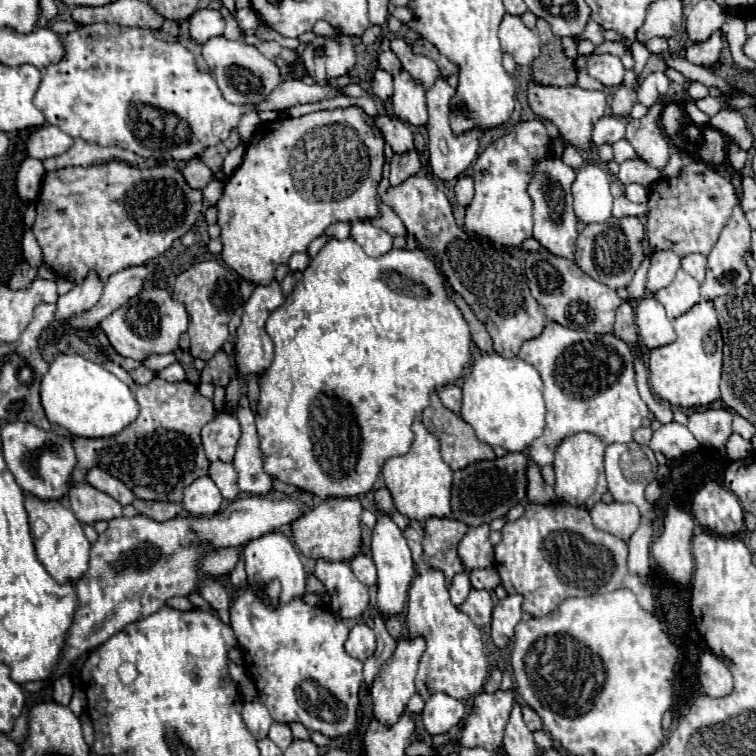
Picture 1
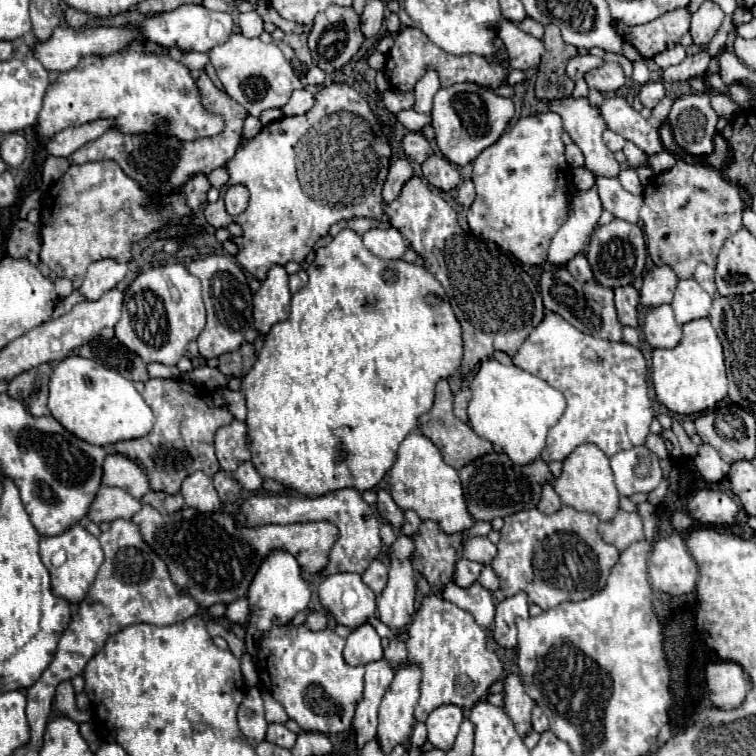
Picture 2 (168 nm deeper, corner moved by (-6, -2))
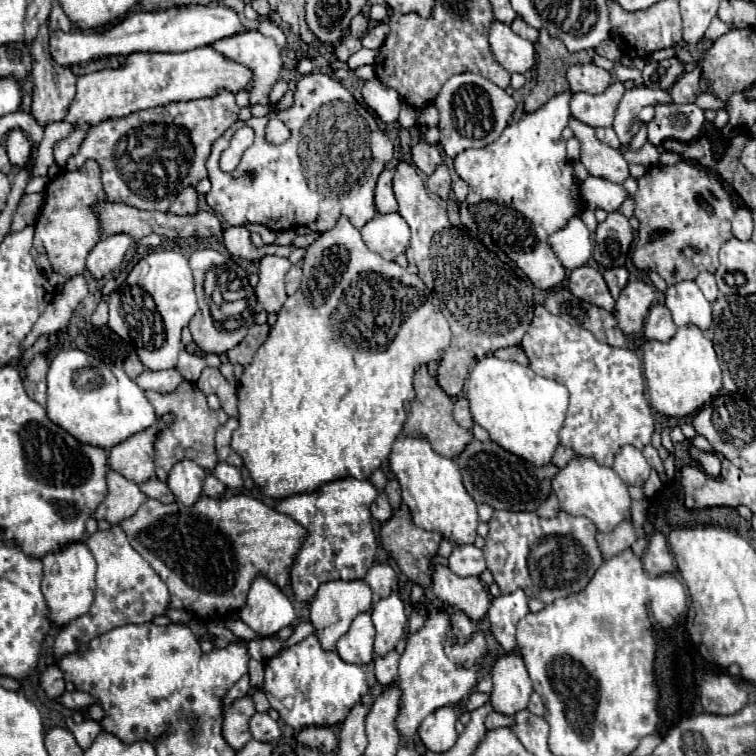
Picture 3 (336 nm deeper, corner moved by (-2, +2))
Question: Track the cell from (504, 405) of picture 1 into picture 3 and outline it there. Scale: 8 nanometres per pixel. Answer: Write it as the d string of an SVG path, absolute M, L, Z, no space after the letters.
M490 354L470 372L466 396L474 422L490 434L492 442L520 458L526 458L528 462L534 462L536 466L550 462L556 446L560 444L558 430L562 428L568 406L566 386L534 374L528 366L500 360Z

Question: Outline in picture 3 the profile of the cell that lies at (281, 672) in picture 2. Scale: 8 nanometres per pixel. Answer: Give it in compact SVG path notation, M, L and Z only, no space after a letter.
M316 634L280 650L264 664L264 670L264 694L270 700L270 706L296 730L306 726L342 724L350 708L368 690L364 670L356 664L344 662L334 650L324 650Z

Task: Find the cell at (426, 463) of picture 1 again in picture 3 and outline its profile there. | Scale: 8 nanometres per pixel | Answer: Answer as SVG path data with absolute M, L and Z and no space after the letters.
M402 434L392 444L390 470L402 486L402 500L410 508L416 526L424 530L436 530L444 538L458 544L474 542L476 526L480 522L476 502L464 490L460 468L454 460L436 454L426 438L410 438Z

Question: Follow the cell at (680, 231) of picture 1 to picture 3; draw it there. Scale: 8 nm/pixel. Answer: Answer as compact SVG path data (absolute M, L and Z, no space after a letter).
M686 160L674 166L656 164L638 180L634 202L634 216L640 222L638 244L632 254L636 268L658 272L668 286L694 280L702 270L716 272L718 250L732 238L730 220L734 218L732 198L718 176Z

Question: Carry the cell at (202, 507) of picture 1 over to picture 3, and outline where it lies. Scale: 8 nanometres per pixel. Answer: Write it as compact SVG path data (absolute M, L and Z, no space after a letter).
M182 460L178 462L178 466L174 466L174 470L170 470L168 488L182 504L194 506L194 502L202 498L204 478L206 478L206 472L198 464L190 460Z

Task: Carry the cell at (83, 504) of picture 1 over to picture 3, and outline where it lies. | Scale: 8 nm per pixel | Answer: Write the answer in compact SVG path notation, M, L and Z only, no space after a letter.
M110 470L106 476L108 494L94 512L96 520L106 520L110 524L120 524L122 520L136 514L146 496L140 492L138 484L126 480L118 472Z

